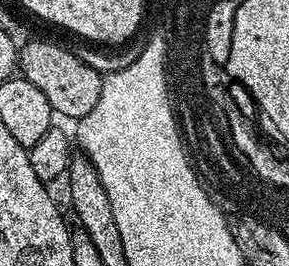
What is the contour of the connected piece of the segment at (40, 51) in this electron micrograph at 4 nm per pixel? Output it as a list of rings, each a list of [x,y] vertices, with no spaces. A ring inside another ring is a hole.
[[[29,41],[19,49],[19,73],[27,78],[43,95],[47,95],[47,103],[51,103],[54,114],[58,118],[73,117],[80,119],[88,115],[91,107],[99,103],[99,91],[103,74],[101,70],[91,67],[84,56],[72,53],[61,45],[52,45],[49,41]]]

